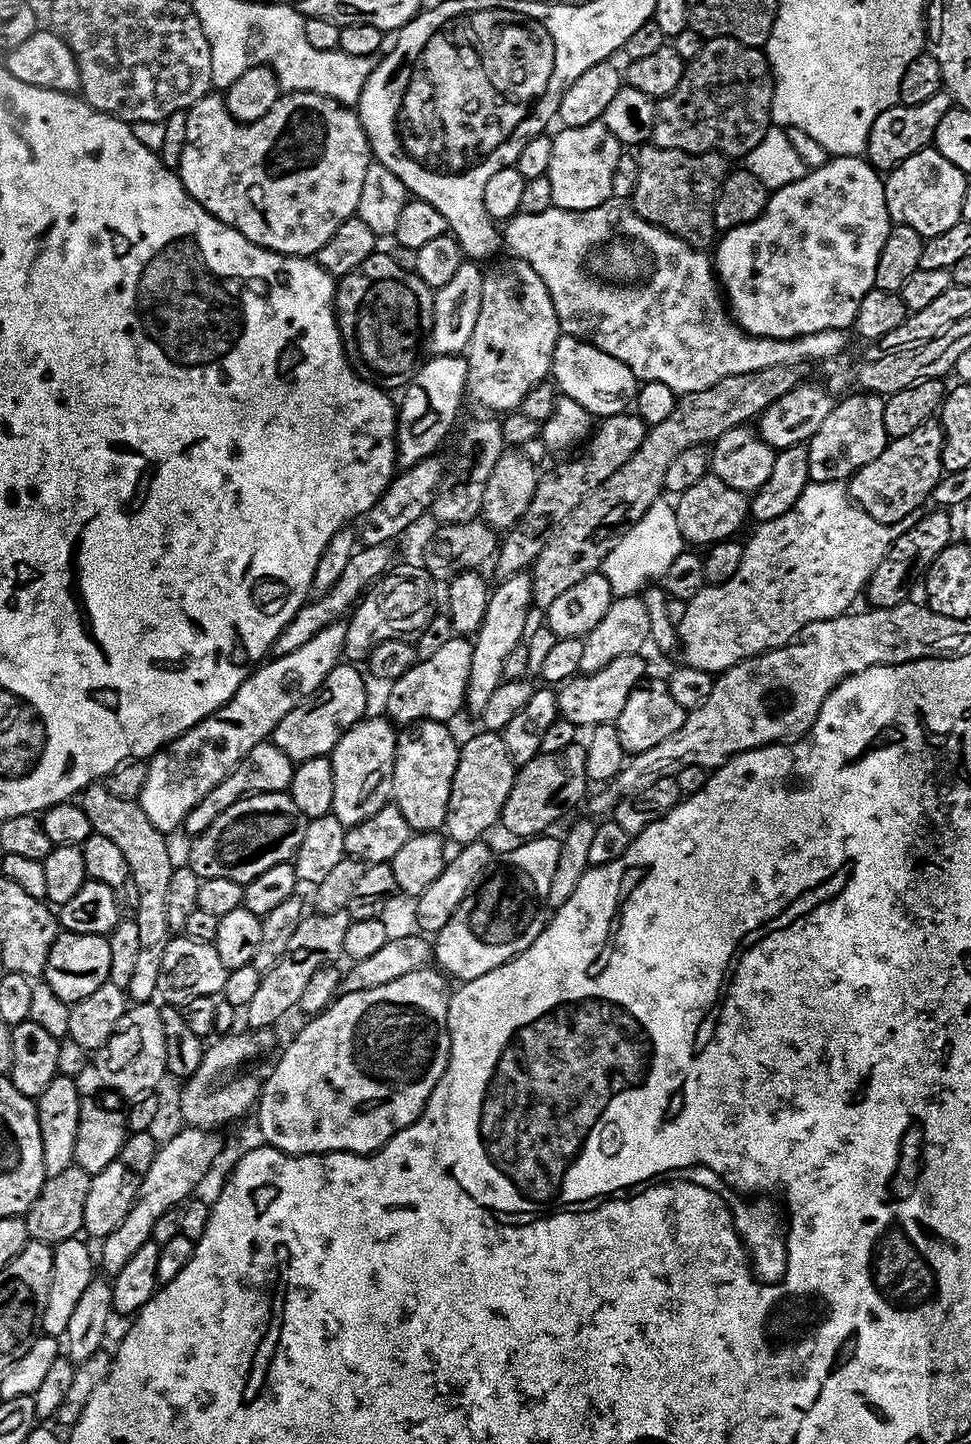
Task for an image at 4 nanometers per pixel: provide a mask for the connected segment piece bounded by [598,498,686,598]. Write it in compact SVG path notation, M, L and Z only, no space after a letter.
M655 500L650 510L646 510L646 514L642 514L642 518L621 535L614 549L600 563L598 570L610 584L615 597L637 595L651 582L661 579L670 563L685 549L686 541L678 528L675 507L669 501L667 504L666 500Z

